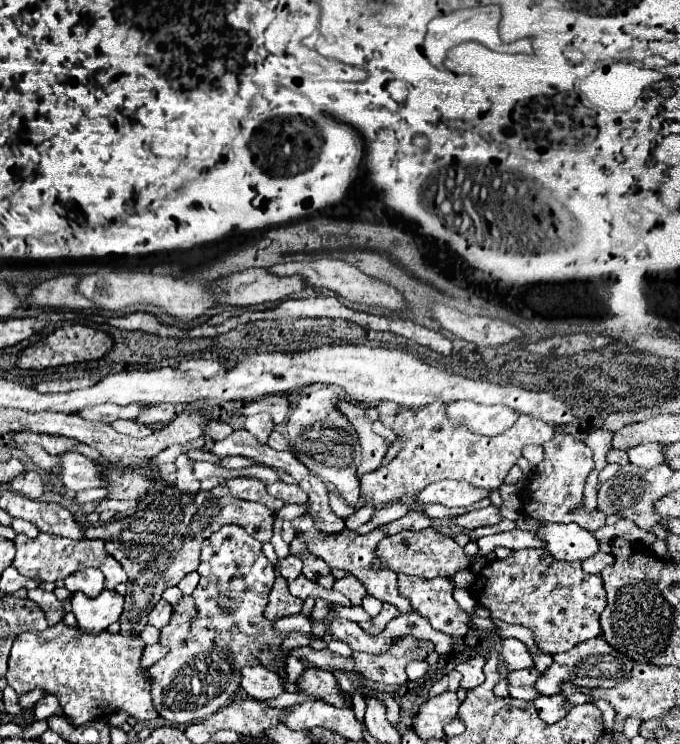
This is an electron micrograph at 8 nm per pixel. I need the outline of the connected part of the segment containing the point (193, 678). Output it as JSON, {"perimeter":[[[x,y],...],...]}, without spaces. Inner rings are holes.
{"perimeter":[[[224,525],[220,531],[216,531],[212,537],[204,541],[200,567],[196,571],[200,573],[198,587],[194,589],[194,593],[180,597],[178,605],[174,607],[170,623],[162,627],[160,641],[168,645],[170,651],[156,665],[152,665],[148,673],[152,679],[154,707],[158,709],[160,717],[172,725],[188,725],[194,721],[202,721],[208,715],[226,707],[232,699],[236,699],[236,693],[240,689],[240,667],[262,665],[278,675],[286,671],[284,661],[282,663],[278,661],[278,651],[286,635],[280,635],[274,629],[276,621],[264,615],[264,609],[268,605],[268,595],[274,583],[274,565],[262,553],[260,541],[252,539],[242,527]],[[250,641],[252,643],[256,641],[254,649],[248,647]]]}

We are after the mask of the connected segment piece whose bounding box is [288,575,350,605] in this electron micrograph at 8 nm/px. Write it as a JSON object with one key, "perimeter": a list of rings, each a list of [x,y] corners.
{"perimeter":[[[298,575],[294,581],[288,581],[288,589],[290,589],[290,593],[292,595],[296,595],[296,597],[302,597],[302,599],[306,599],[306,597],[322,597],[322,599],[328,599],[330,603],[340,603],[340,605],[350,605],[350,601],[344,597],[344,595],[340,595],[338,591],[332,591],[332,589],[324,589],[324,587],[320,587],[320,585],[316,585],[316,583],[312,583],[312,579],[304,579],[304,575]]]}

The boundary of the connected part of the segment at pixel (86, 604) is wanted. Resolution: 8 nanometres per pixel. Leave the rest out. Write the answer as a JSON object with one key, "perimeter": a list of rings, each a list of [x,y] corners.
{"perimeter":[[[80,591],[72,593],[70,607],[78,621],[78,629],[86,633],[102,633],[110,623],[118,621],[122,615],[124,597],[116,591],[102,591],[98,597],[88,599]]]}

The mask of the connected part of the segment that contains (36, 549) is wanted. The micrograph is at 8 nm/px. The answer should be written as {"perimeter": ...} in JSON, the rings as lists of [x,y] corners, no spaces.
{"perimeter":[[[18,533],[14,543],[16,543],[16,557],[12,565],[18,569],[20,575],[26,575],[30,579],[58,581],[84,567],[96,567],[104,573],[106,577],[104,589],[114,589],[118,583],[124,583],[128,579],[120,563],[116,563],[116,559],[112,559],[112,555],[104,551],[102,539],[78,539],[76,541],[76,539],[64,539],[62,535],[48,535],[48,533],[40,533],[36,539],[28,539],[24,533]]]}

